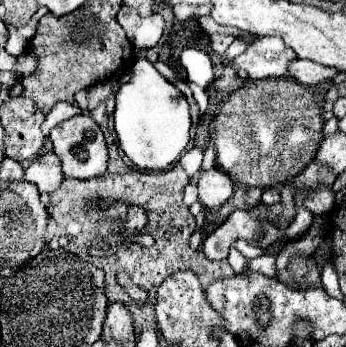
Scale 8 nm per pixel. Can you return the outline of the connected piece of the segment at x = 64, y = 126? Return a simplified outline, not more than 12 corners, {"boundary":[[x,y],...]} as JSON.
{"boundary":[[91,115],[51,129],[65,177],[93,179],[107,169],[107,145]]}

